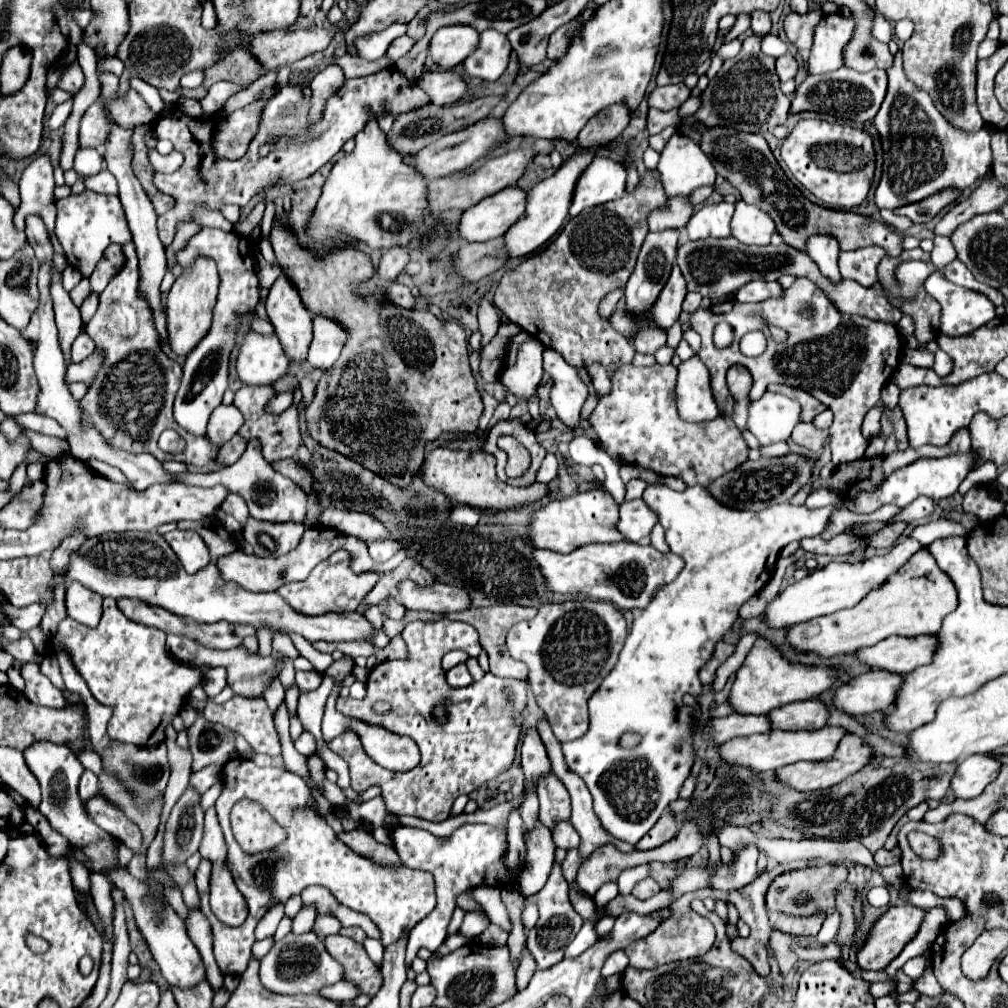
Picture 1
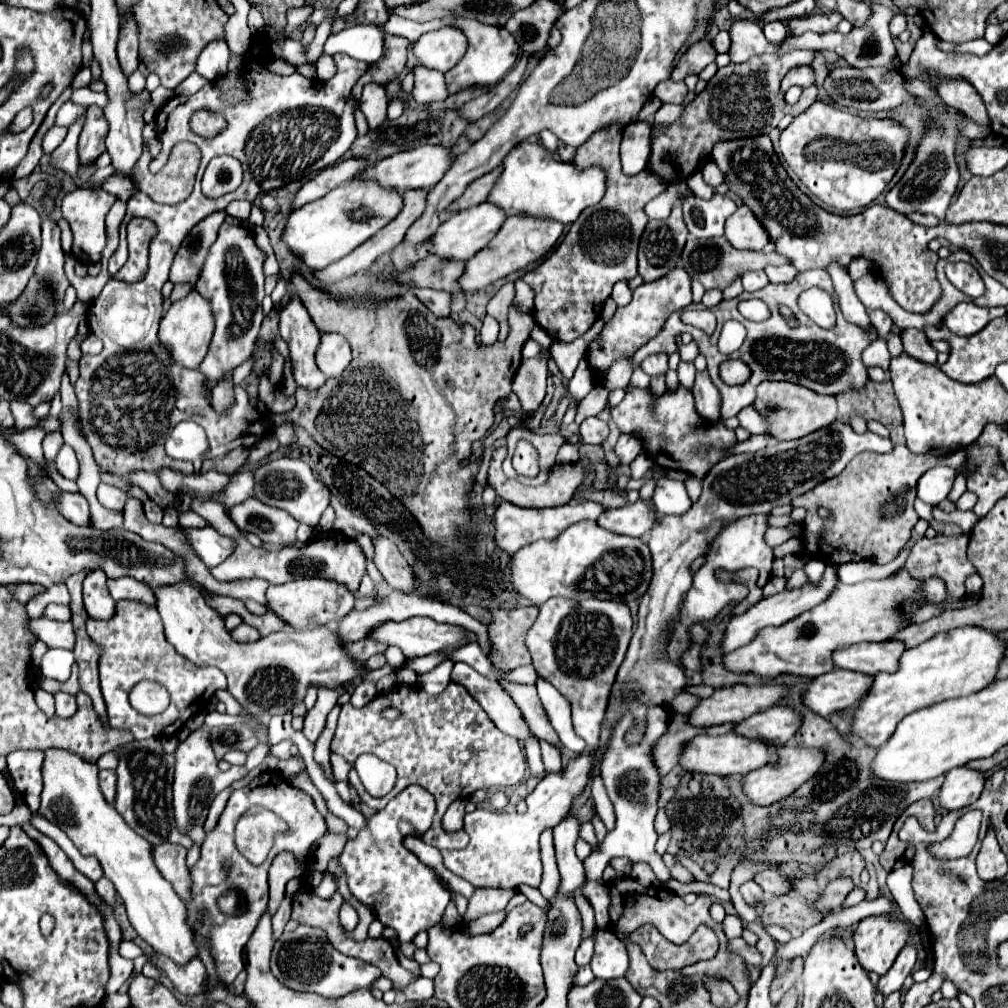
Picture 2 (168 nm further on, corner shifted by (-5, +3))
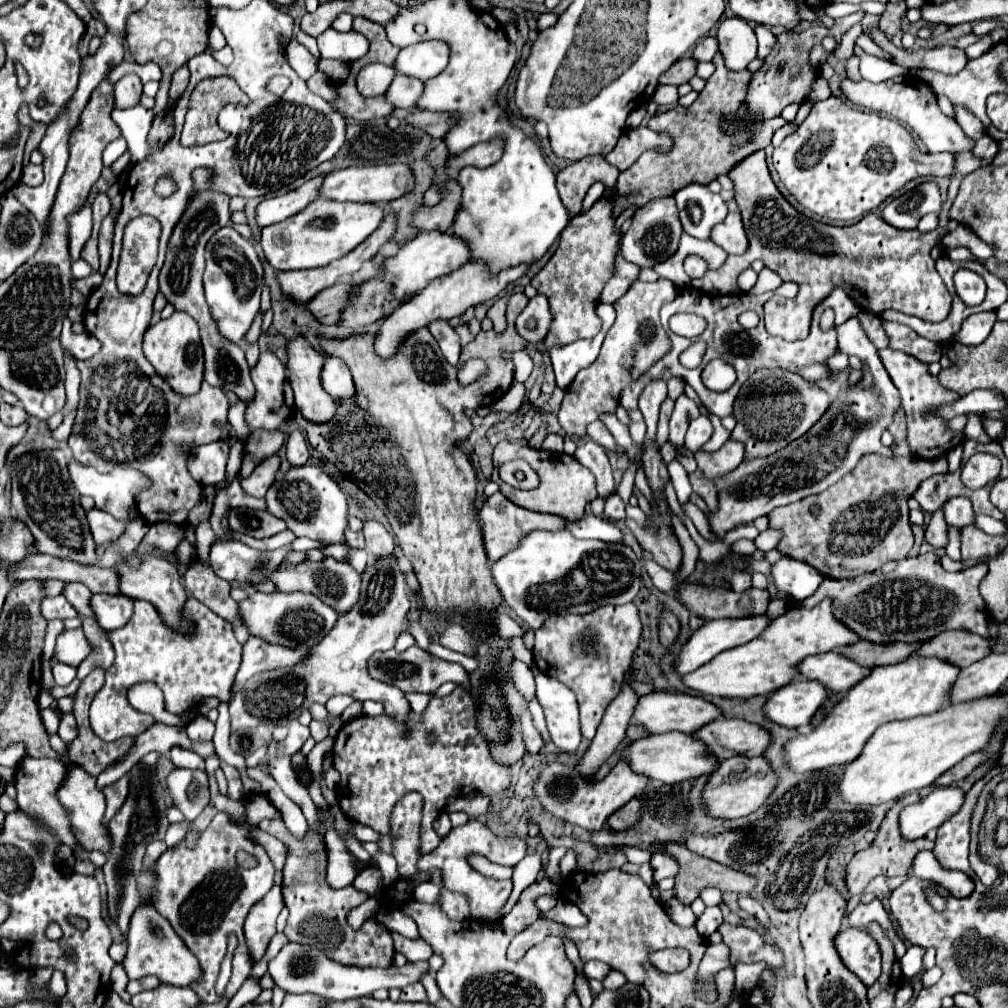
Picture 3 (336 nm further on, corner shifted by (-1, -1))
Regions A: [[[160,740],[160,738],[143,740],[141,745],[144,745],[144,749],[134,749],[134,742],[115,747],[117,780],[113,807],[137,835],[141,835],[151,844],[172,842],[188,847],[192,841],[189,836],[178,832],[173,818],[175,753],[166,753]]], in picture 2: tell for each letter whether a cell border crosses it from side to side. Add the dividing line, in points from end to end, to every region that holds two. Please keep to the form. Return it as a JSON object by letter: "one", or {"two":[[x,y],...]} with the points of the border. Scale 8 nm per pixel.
{"A":"one"}

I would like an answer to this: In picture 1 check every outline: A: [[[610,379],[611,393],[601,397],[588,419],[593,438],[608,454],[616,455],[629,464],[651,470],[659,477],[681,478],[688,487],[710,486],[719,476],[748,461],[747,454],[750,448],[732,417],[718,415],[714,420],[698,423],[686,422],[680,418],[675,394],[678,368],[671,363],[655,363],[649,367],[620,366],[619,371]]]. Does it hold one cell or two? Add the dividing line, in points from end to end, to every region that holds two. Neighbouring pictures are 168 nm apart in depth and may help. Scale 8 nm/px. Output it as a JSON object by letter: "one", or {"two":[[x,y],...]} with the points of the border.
{"A":"one"}

